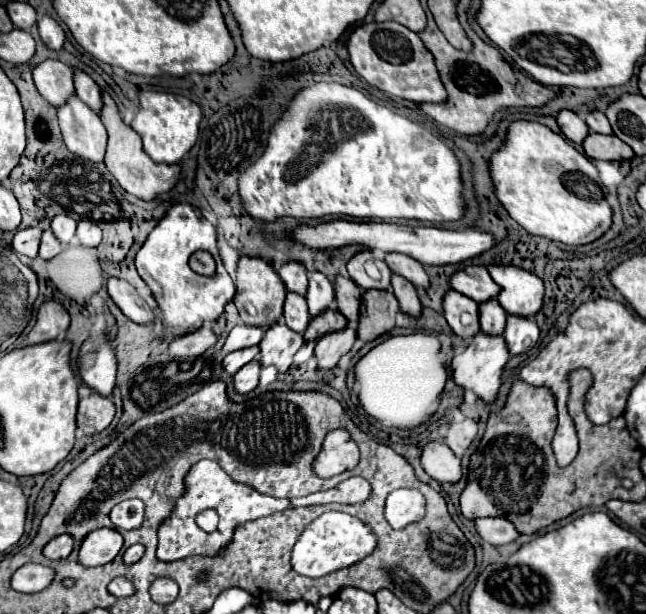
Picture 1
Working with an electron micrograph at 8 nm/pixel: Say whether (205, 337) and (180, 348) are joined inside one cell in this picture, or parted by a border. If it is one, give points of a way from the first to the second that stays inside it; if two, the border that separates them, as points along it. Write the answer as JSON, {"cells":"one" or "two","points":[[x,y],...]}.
{"cells":"one","points":[[191,339]]}

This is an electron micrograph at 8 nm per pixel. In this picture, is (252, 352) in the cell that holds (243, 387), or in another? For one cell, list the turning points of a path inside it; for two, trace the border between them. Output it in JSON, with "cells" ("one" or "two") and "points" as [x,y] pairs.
{"cells":"two","points":[[233,376],[246,363],[251,363],[254,359],[258,359]]}

